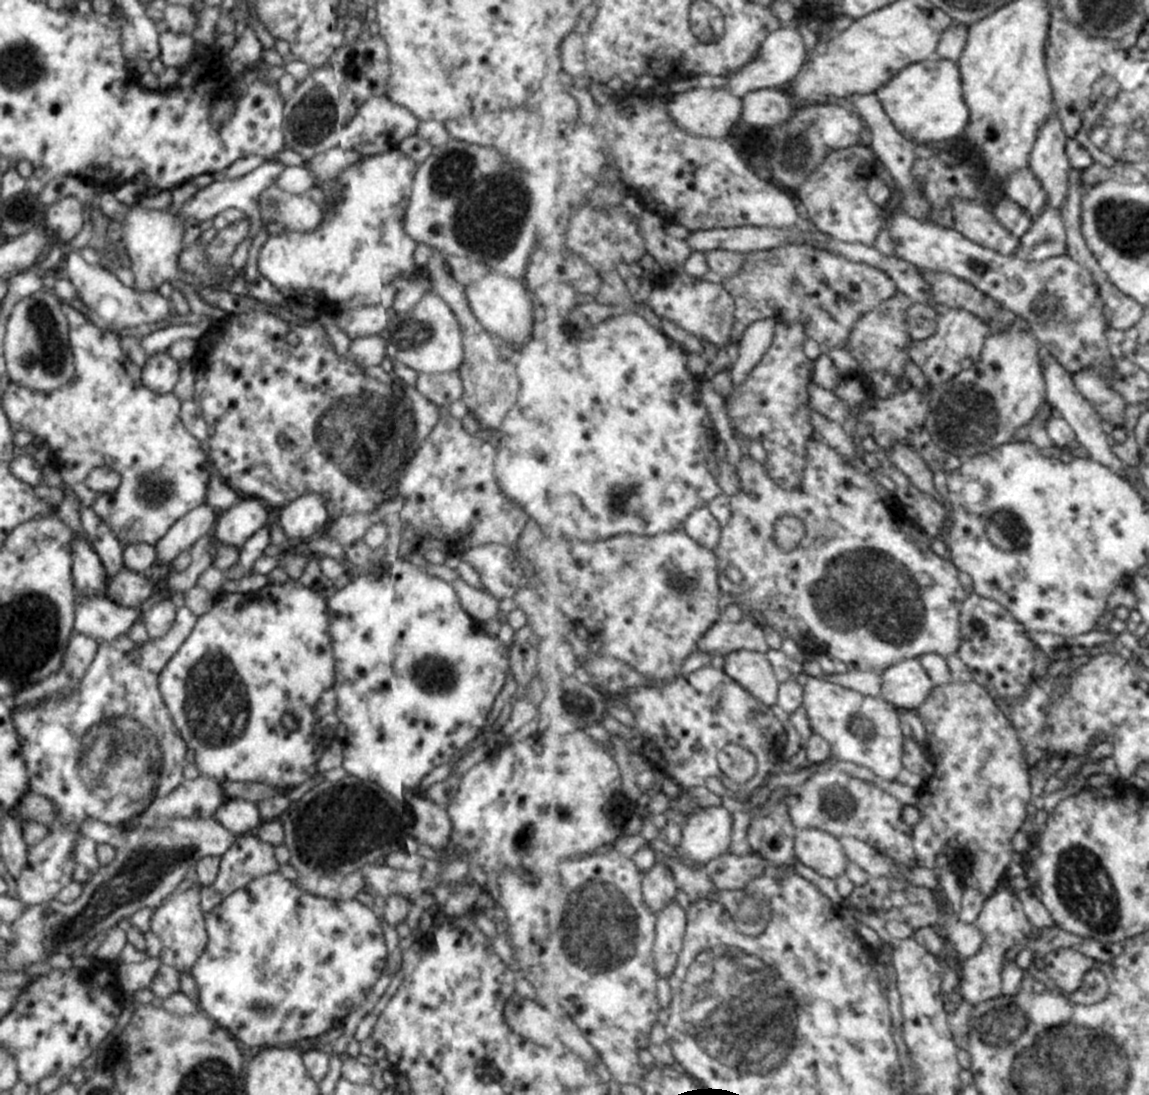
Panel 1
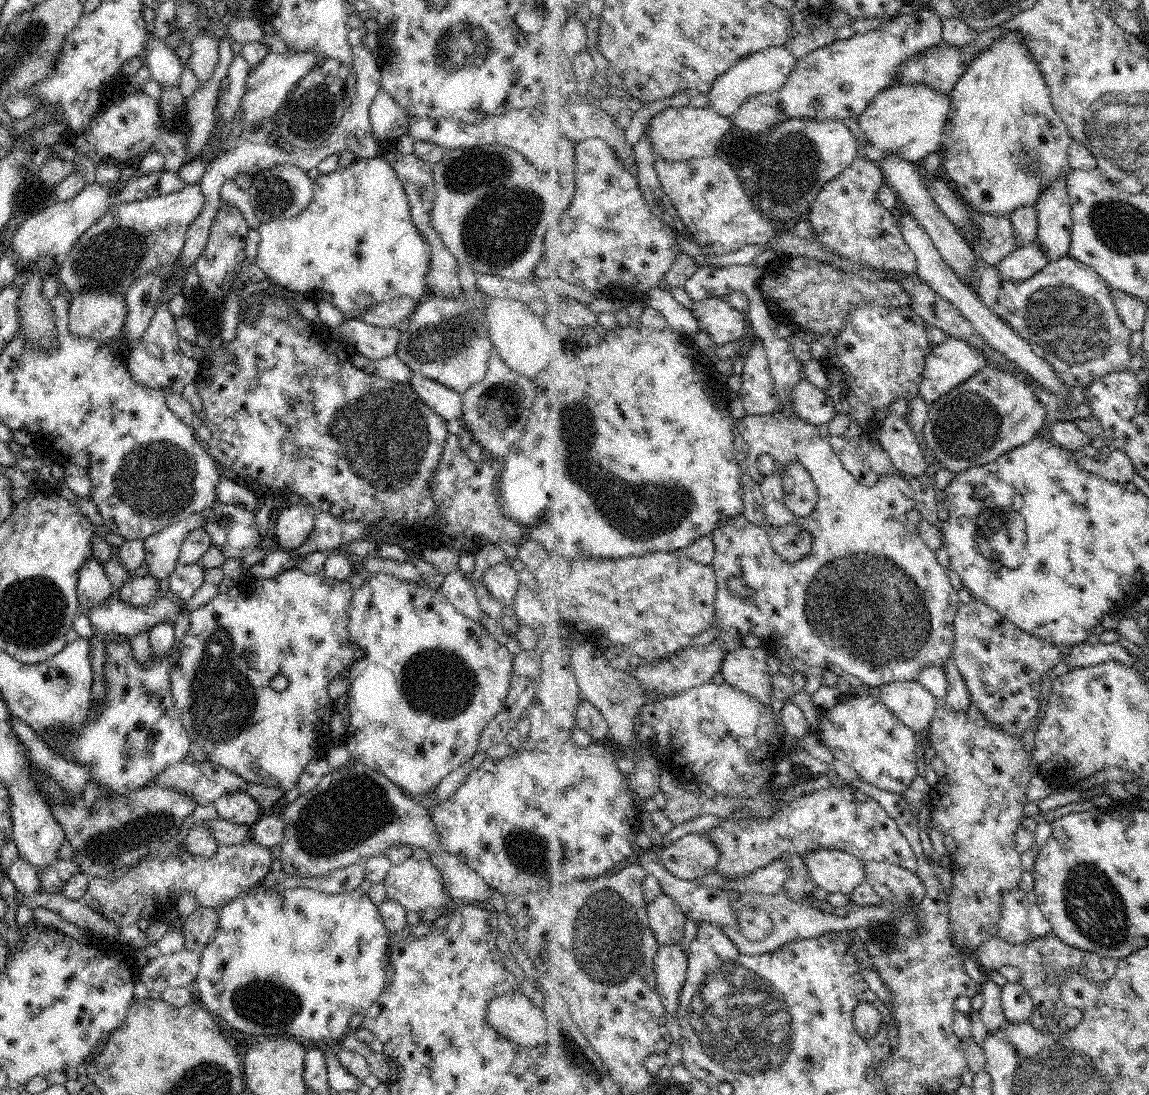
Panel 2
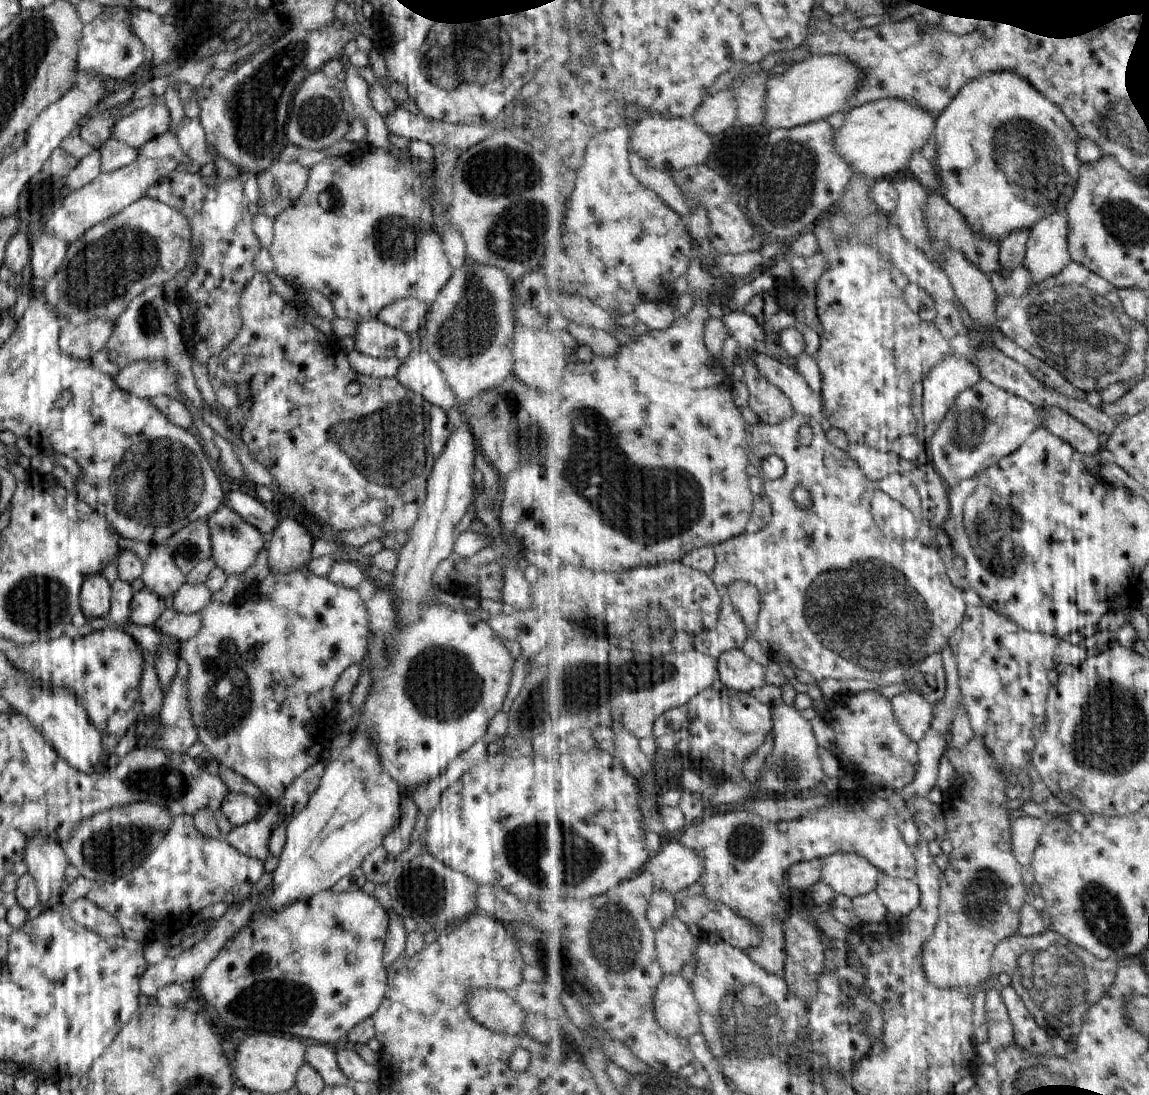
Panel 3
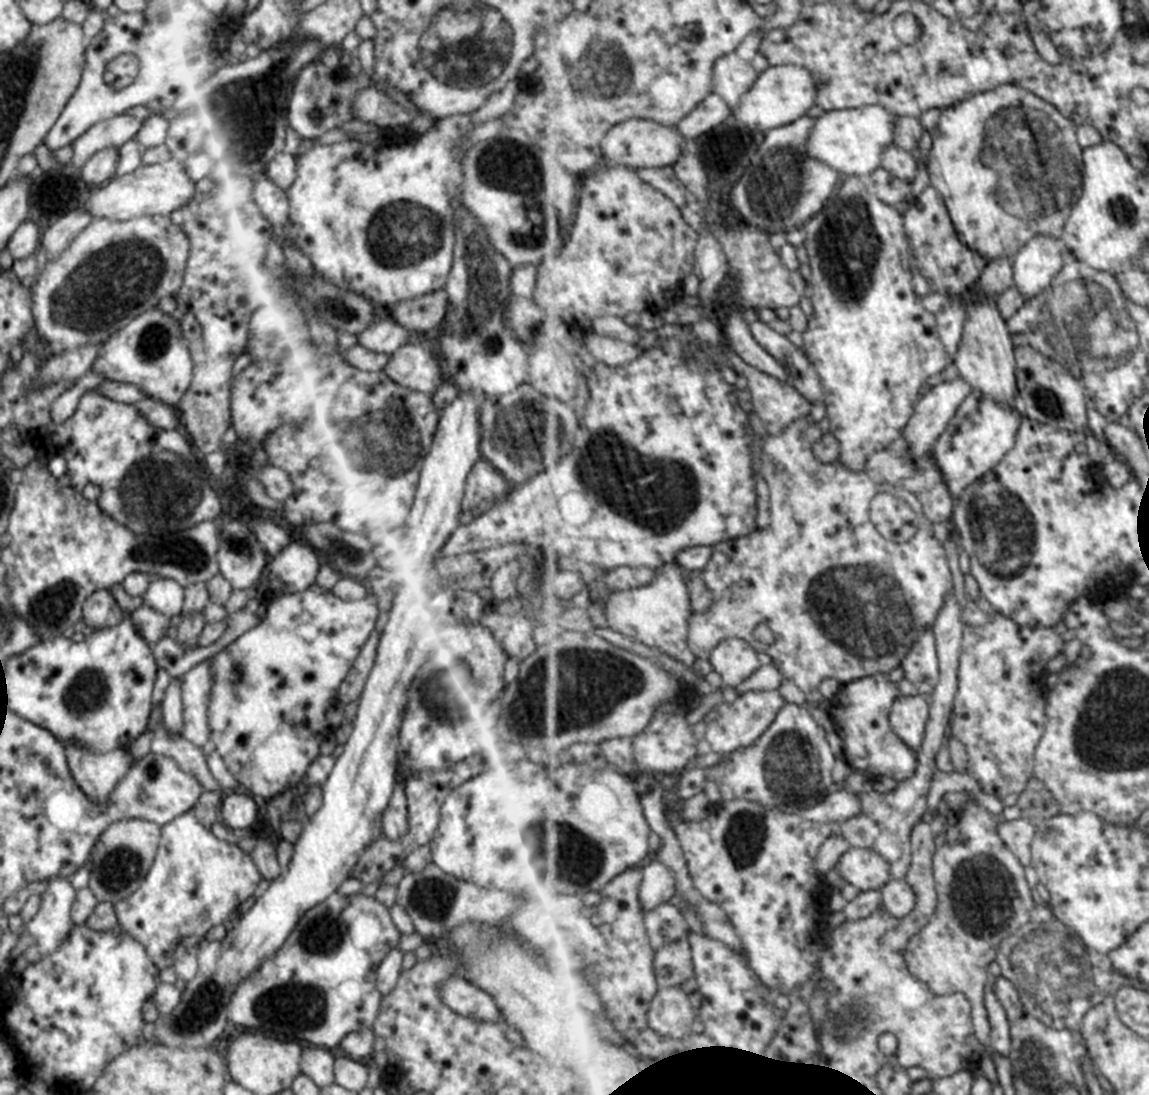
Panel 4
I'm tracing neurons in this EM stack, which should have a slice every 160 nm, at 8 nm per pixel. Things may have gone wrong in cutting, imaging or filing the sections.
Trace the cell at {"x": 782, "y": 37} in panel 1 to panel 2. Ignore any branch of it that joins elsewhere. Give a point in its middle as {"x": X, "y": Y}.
{"x": 769, "y": 71}

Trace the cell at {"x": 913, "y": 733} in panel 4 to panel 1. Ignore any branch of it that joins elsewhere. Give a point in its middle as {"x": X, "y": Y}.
{"x": 907, "y": 686}

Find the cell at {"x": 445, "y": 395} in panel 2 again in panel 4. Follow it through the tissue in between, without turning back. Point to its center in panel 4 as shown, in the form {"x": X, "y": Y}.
{"x": 411, "y": 367}

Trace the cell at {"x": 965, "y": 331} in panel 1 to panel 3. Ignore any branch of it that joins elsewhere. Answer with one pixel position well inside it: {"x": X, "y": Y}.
{"x": 954, "y": 376}

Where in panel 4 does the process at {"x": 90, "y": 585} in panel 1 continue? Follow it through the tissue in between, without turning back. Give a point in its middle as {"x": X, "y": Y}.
{"x": 99, "y": 612}

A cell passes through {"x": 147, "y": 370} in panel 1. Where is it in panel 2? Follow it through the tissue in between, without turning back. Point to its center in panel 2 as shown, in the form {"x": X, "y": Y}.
{"x": 157, "y": 362}

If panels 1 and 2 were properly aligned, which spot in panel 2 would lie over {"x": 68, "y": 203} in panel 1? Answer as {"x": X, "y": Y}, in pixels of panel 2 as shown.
{"x": 67, "y": 194}

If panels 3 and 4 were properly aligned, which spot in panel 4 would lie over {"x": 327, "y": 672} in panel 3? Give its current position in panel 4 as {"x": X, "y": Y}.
{"x": 330, "y": 680}

